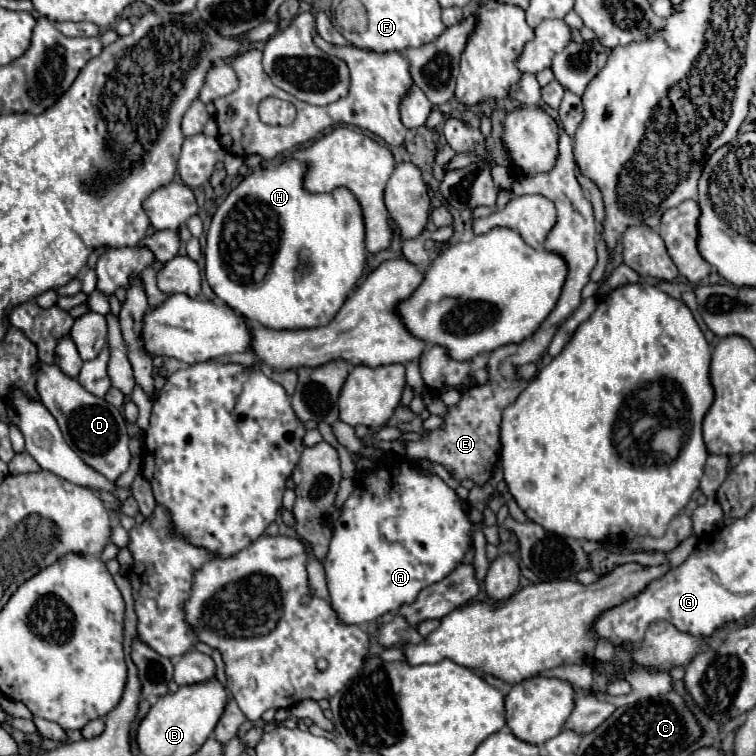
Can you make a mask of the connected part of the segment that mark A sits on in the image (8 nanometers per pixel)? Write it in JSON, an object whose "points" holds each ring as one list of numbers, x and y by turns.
{"points":[[386,458,372,474,360,478,356,484,358,486,344,502,342,514,336,520,330,550,324,560,330,604,338,614,338,620,348,626,376,622,384,612,396,612,402,604,414,602,422,588,448,576,468,550,468,534,472,526,454,490,438,476,420,476,414,470,414,464,406,458]]}

